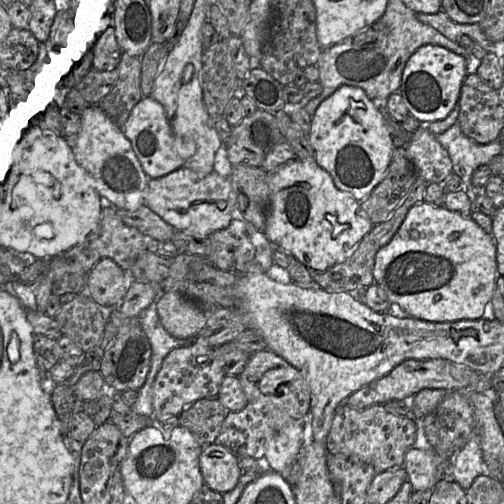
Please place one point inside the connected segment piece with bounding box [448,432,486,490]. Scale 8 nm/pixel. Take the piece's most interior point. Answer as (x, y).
(467, 464)

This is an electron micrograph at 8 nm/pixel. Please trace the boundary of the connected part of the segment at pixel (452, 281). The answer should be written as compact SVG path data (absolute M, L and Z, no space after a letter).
M422 201L410 208L400 228L392 240L382 247L375 256L373 268L374 283L378 284L387 294L389 300L398 313L429 322L454 322L458 320L482 319L485 307L491 309L491 300L499 276L496 262L496 245L493 236L486 234L470 217L464 217L456 212L447 210L444 206L434 206Z

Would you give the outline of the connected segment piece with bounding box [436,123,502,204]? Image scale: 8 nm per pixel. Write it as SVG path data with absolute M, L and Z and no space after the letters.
M458 123L436 135L436 139L447 151L453 172L461 178L463 190L474 204L476 188L472 184L472 175L478 167L488 165L495 156L502 153L502 144L499 141L478 144L462 133Z

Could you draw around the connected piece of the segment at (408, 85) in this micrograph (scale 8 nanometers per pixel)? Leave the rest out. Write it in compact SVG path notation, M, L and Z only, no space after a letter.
M427 44L419 47L407 61L399 93L409 115L421 124L444 120L459 101L467 76L466 59L444 47Z

